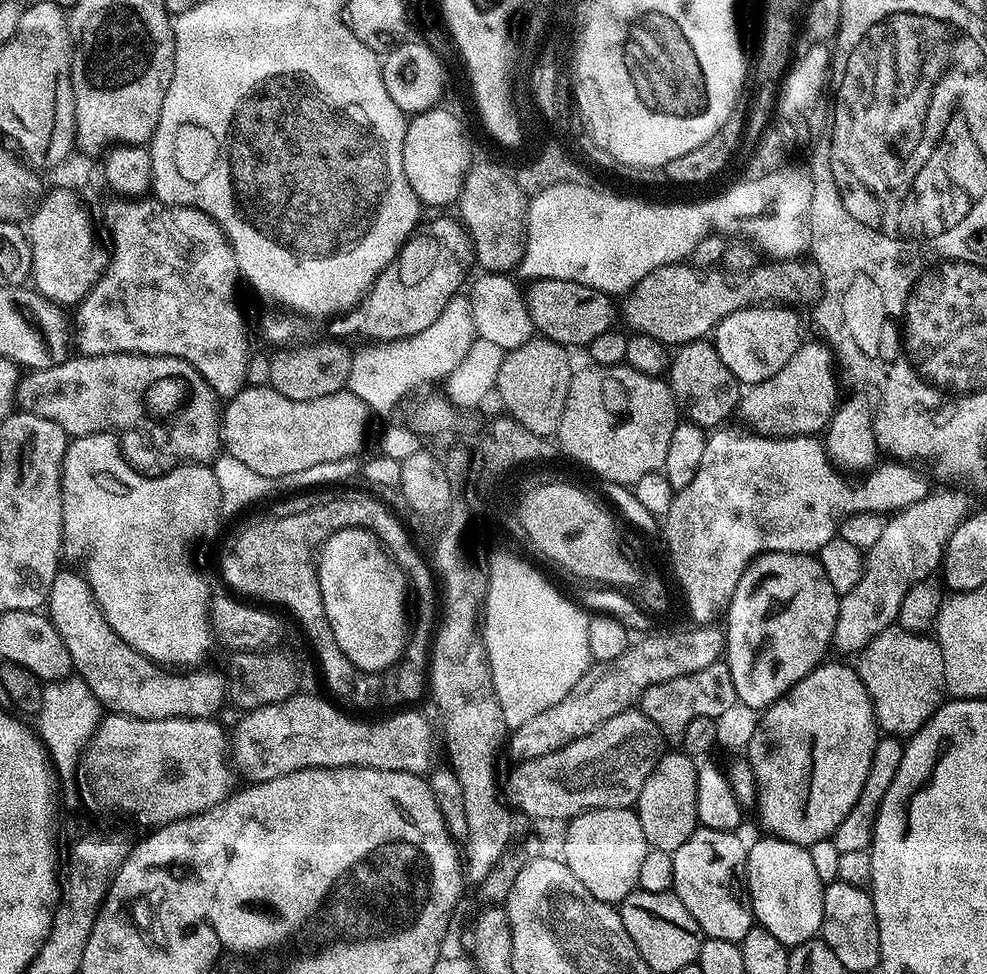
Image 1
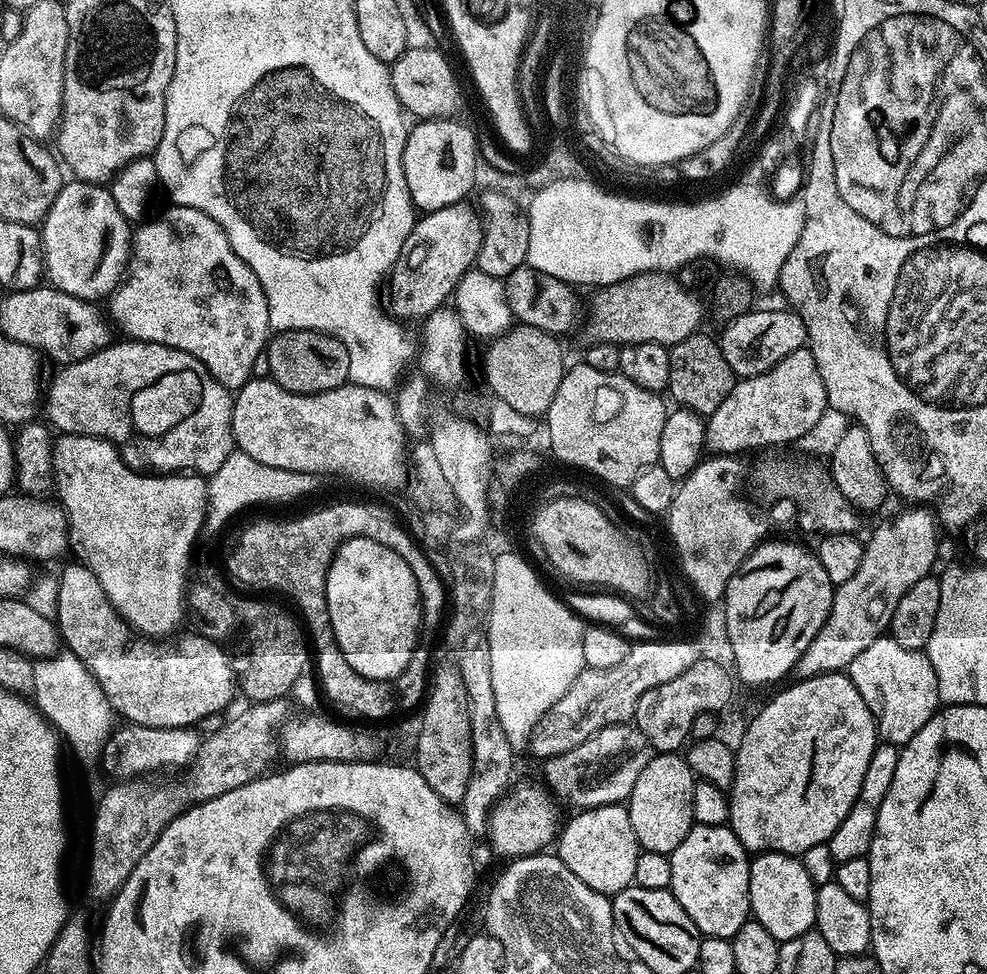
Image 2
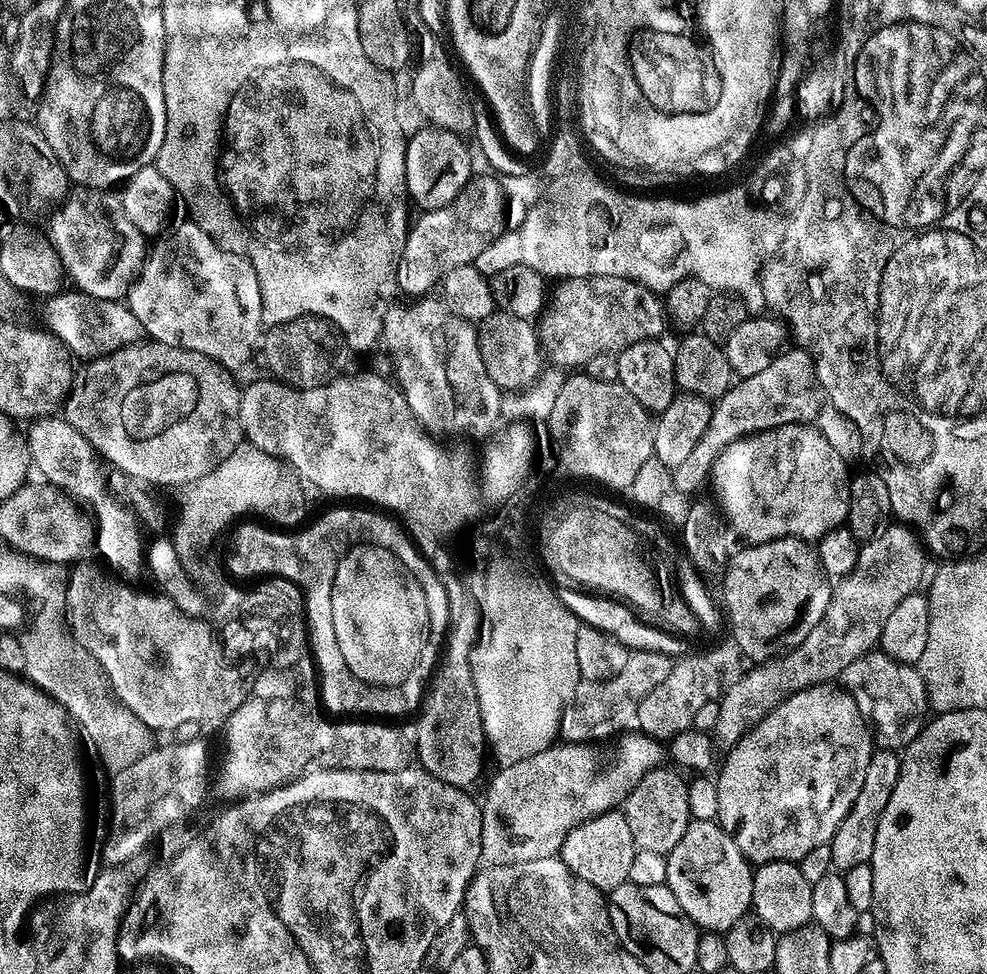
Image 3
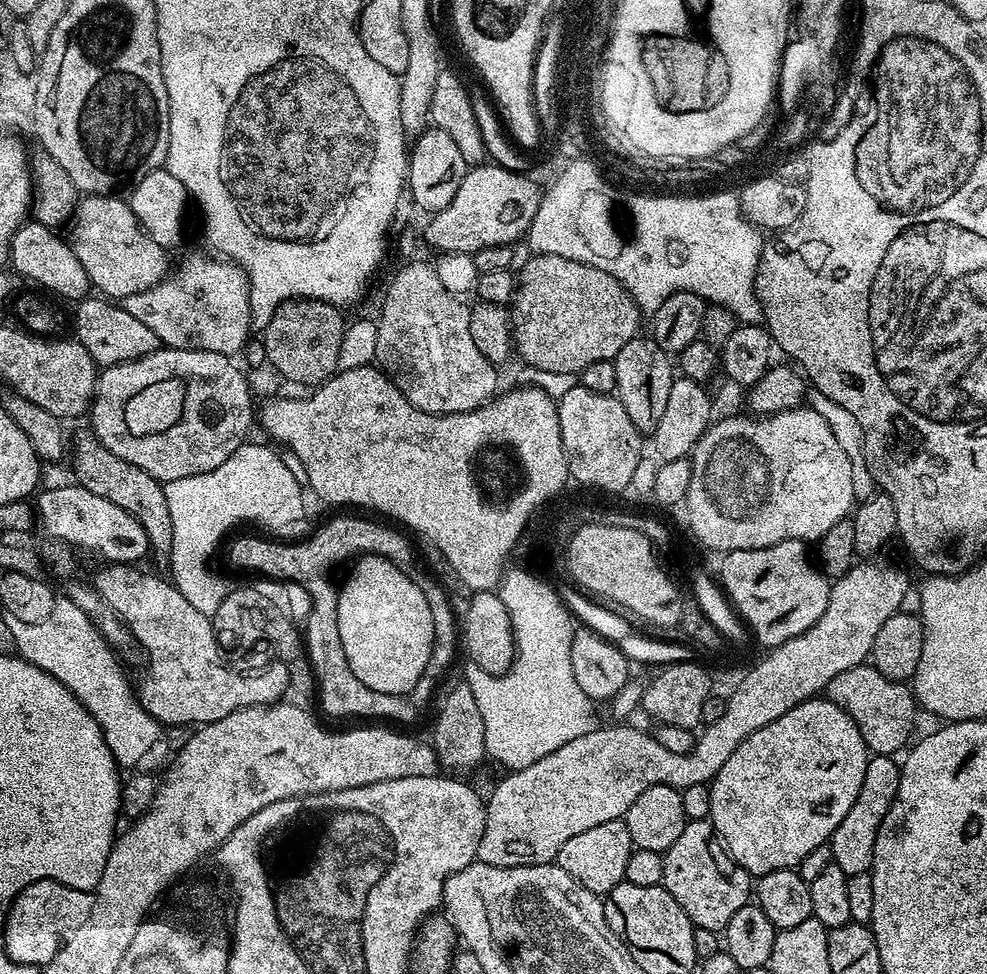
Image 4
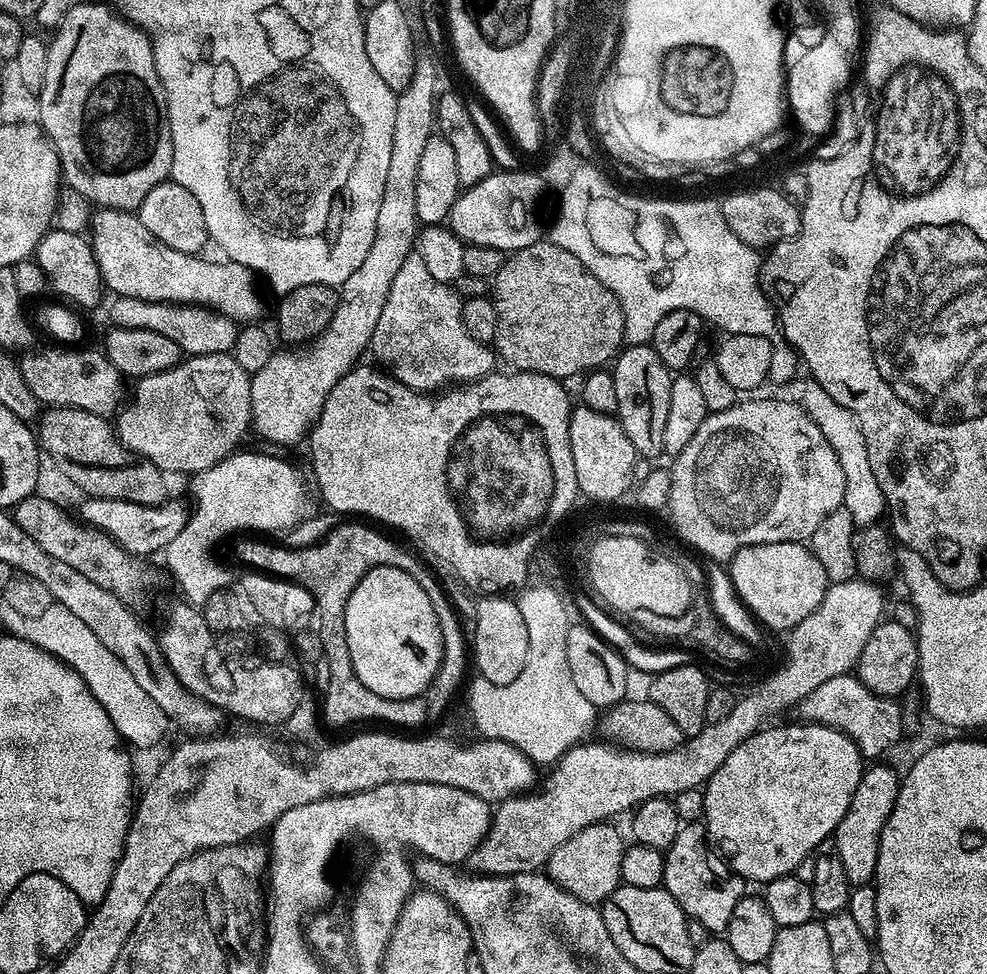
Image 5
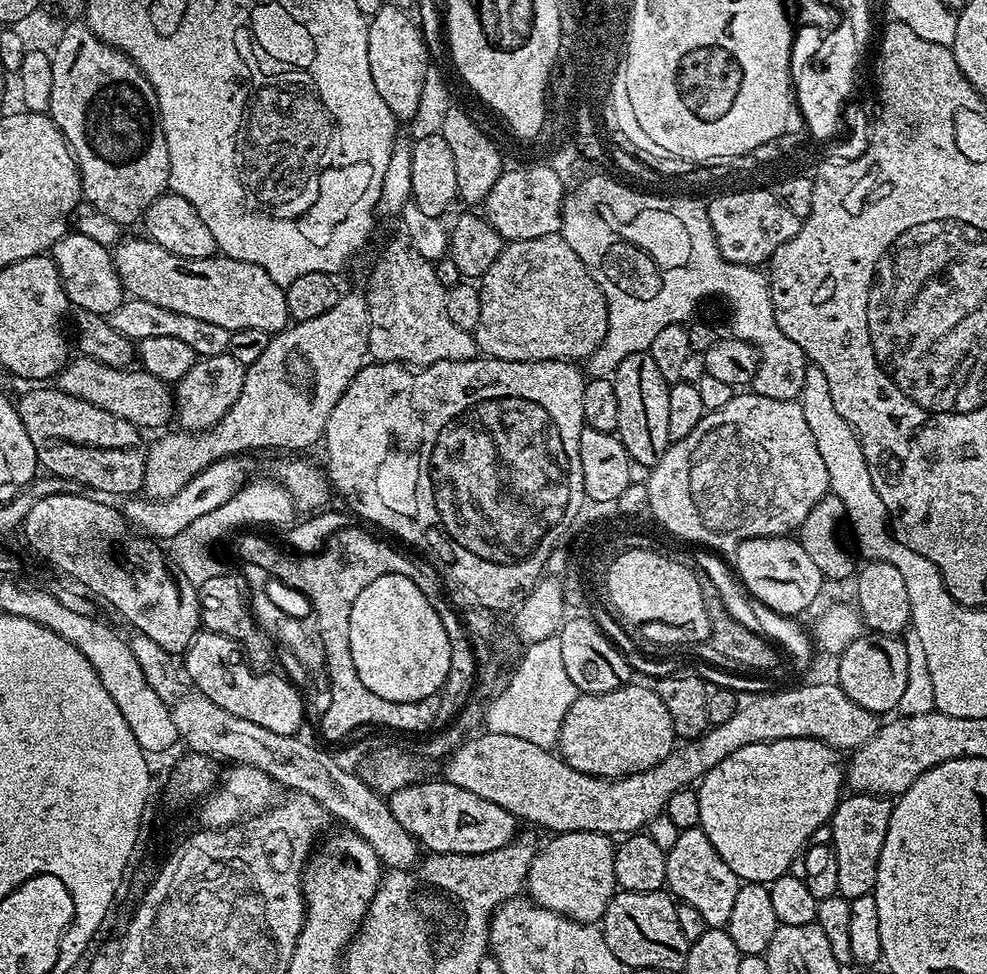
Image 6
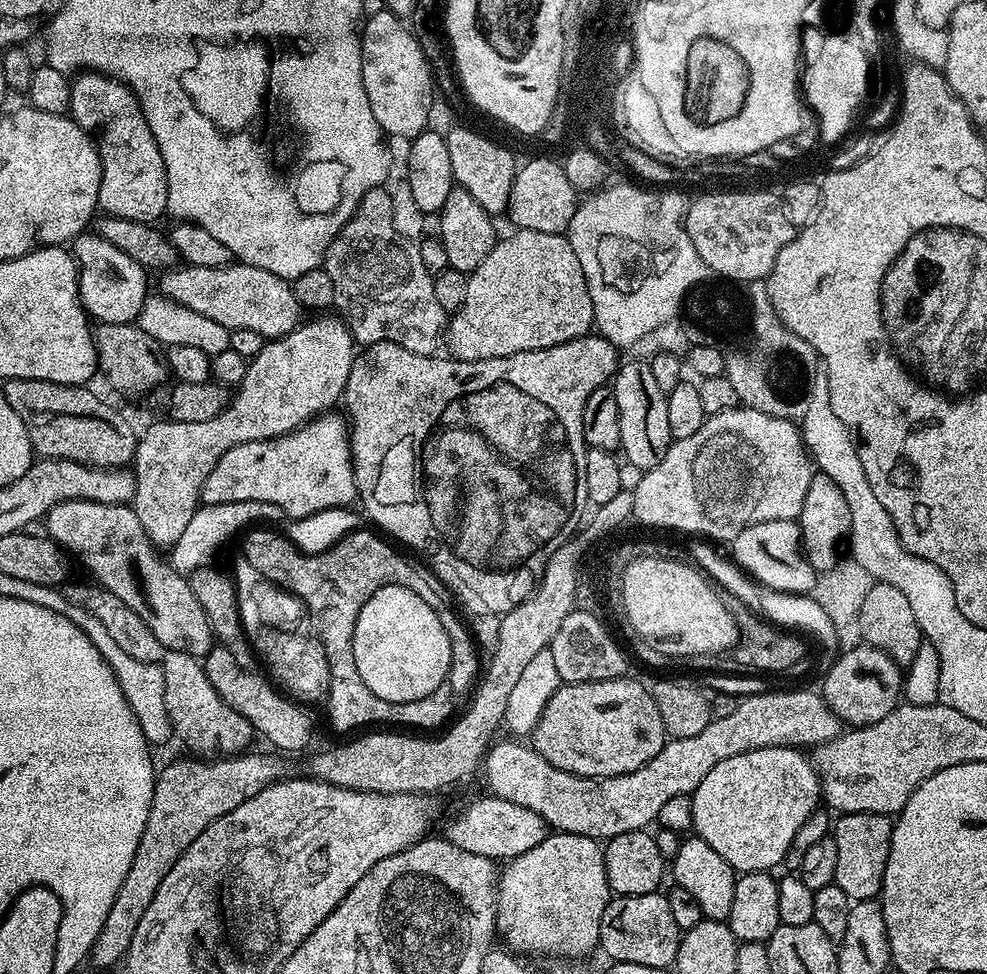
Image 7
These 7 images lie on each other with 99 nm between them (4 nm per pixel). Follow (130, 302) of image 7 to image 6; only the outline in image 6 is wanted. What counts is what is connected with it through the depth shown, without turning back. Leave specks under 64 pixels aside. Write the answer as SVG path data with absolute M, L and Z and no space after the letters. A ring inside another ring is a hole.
M72 230L50 249L50 255L58 266L60 281L73 309L90 310L98 316L108 317L125 300L126 293L116 273L113 253L102 246L102 242L94 242L86 238L86 234Z

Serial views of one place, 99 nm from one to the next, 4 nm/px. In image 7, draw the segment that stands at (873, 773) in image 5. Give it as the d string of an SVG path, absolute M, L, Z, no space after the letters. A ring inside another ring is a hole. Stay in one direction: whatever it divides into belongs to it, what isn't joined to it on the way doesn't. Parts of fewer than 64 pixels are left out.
M846 812L837 820L840 821L837 824L835 821L830 832L838 850L834 883L842 890L842 894L846 894L853 902L877 899L881 888L884 887L886 862L892 841L893 817L869 812Z

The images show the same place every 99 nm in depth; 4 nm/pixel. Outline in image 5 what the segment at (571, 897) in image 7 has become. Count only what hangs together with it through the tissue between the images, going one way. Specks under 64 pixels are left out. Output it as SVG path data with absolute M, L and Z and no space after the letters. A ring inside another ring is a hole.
M601 822L586 826L574 838L562 842L554 854L550 854L546 865L546 875L559 888L564 888L587 904L603 905L608 895L619 888L622 881L622 854L626 847L626 840L620 837L620 832L615 828L615 823Z

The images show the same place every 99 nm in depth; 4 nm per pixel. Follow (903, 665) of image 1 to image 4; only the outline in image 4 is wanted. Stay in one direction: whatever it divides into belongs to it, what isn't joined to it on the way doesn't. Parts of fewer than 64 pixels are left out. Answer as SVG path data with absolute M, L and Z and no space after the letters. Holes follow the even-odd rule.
M865 662L830 678L826 696L842 711L850 714L850 718L854 718L869 753L892 756L909 743L908 735L916 724L918 701L913 689L905 681L886 678L871 663Z

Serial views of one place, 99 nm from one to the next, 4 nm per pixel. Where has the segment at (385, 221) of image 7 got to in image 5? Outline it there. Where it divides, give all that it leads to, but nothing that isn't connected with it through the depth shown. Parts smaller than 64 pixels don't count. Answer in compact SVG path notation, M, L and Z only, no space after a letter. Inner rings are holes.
M418 254L408 255L401 269L394 275L389 296L382 307L382 318L378 318L378 326L372 335L370 352L385 364L383 367L392 379L413 388L415 392L425 394L432 394L449 386L471 384L473 380L492 375L498 364L497 353L489 345L478 342L470 338L470 334L466 334L466 326L462 326L461 303L461 297L457 295L454 287L436 281L428 273L426 262L422 262Z

